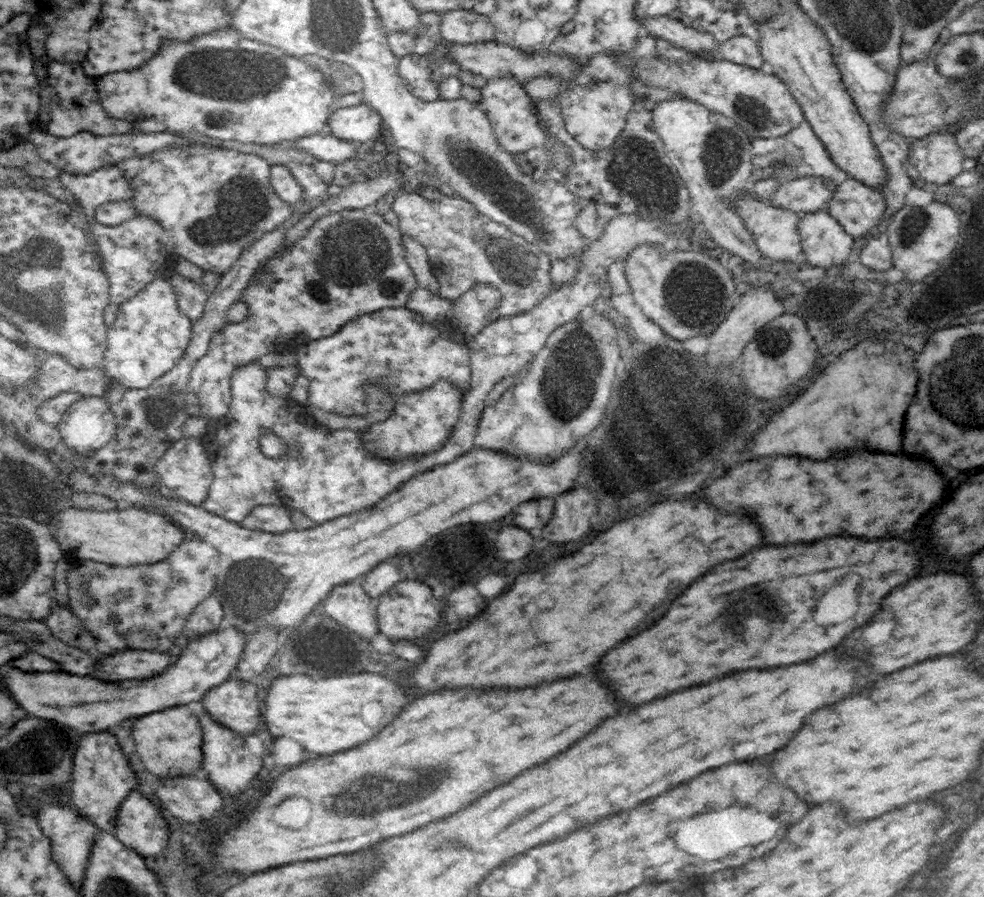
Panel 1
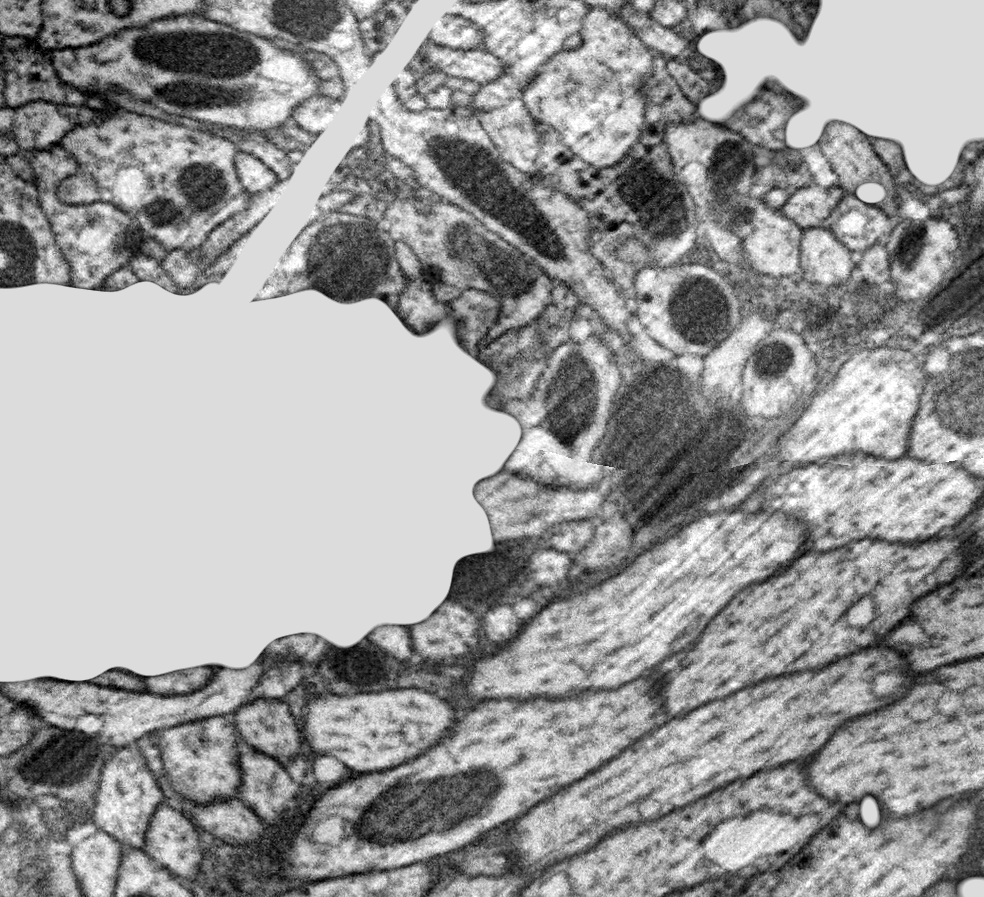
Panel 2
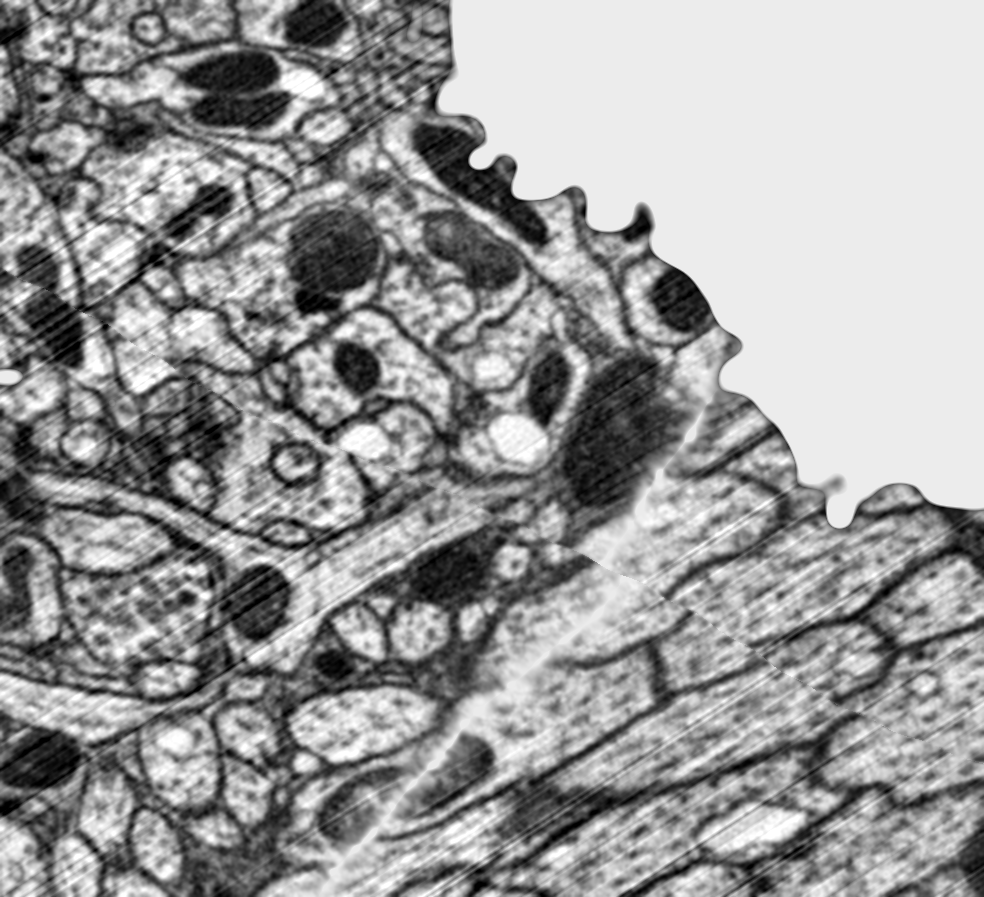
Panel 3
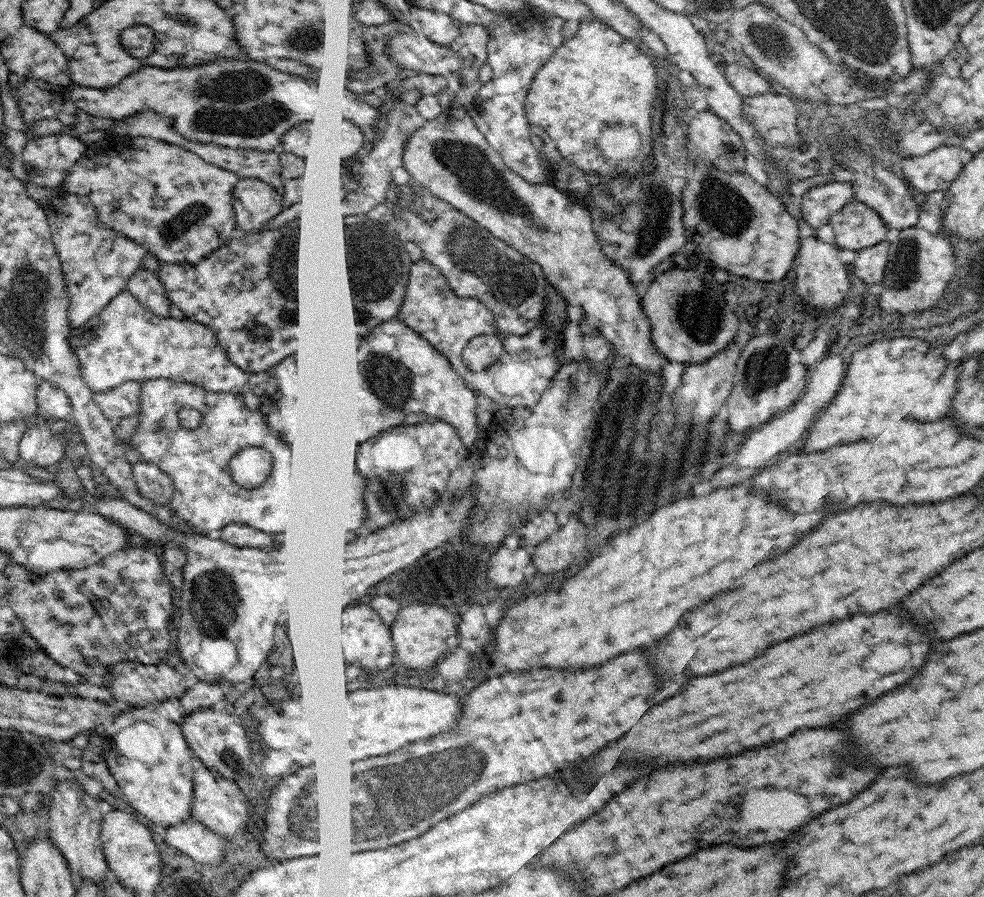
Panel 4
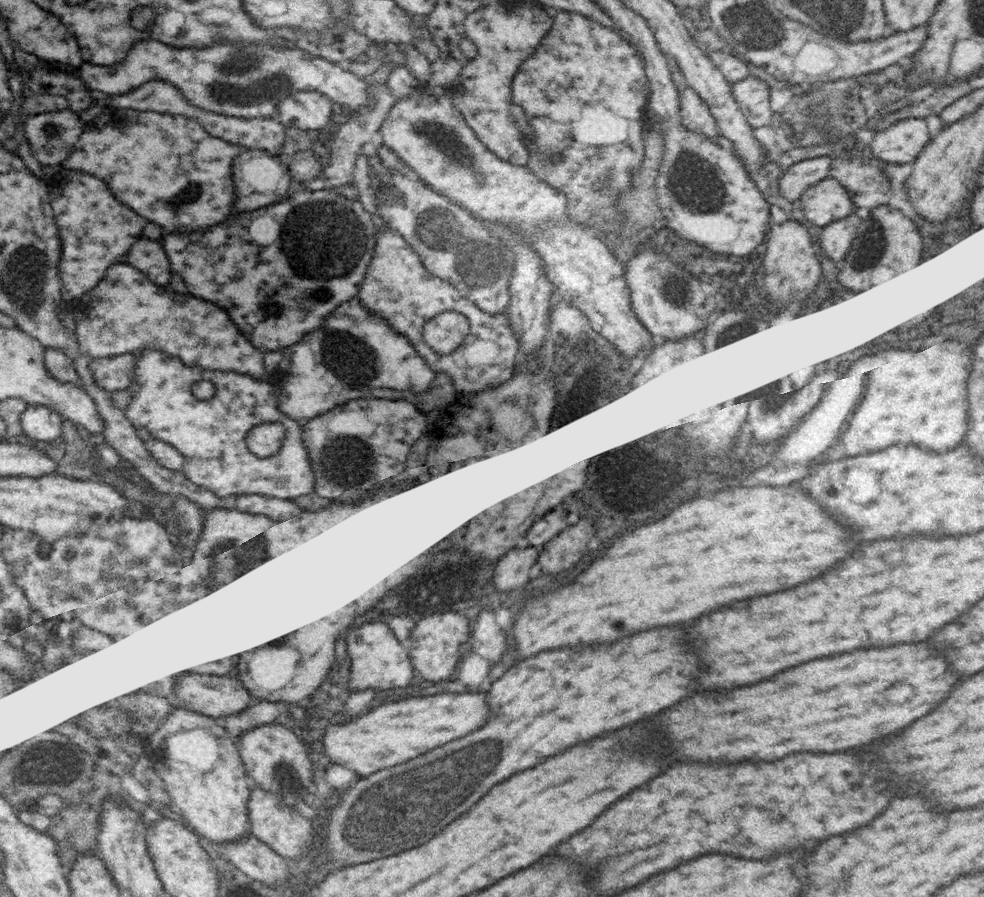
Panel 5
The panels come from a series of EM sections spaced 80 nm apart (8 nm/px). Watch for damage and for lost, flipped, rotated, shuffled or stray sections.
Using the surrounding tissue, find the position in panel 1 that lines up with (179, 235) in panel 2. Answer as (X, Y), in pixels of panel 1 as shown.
(212, 250)

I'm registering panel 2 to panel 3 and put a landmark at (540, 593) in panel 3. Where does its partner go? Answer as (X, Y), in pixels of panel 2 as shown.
(572, 602)

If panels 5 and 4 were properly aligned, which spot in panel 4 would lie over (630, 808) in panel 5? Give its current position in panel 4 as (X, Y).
(641, 796)

